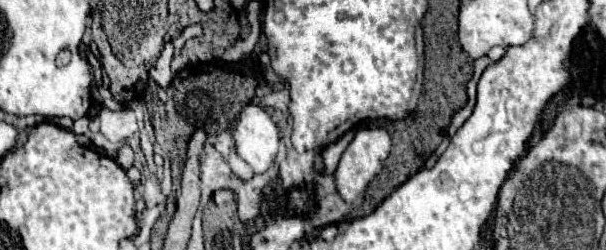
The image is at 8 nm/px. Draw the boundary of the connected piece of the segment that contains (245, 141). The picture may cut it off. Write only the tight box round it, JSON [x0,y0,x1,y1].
[233,103,279,173]

